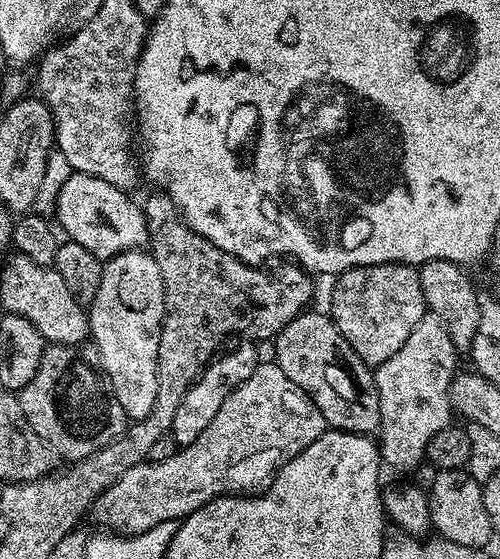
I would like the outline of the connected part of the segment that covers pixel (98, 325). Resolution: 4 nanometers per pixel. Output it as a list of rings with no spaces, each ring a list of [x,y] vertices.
[[[147,249],[124,250],[103,263],[102,280],[98,280],[98,292],[87,307],[90,342],[98,355],[99,365],[106,375],[122,412],[129,420],[150,416],[158,392],[158,340],[160,323],[164,320],[164,285],[158,272],[158,264]]]

